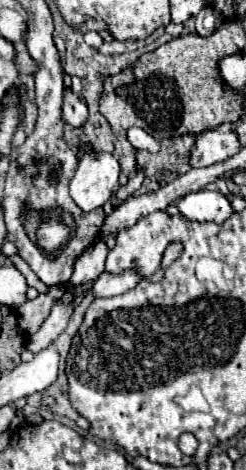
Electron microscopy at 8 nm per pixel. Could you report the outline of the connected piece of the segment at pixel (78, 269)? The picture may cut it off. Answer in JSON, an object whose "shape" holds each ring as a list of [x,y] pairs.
{"shape":[[[103,240],[91,244],[83,254],[81,258],[75,262],[75,268],[73,268],[73,274],[69,278],[69,282],[65,284],[65,294],[61,296],[61,302],[63,304],[71,304],[75,294],[73,290],[85,282],[93,282],[97,280],[97,276],[103,274],[103,264],[105,264],[105,258],[107,258],[107,246]]]}

